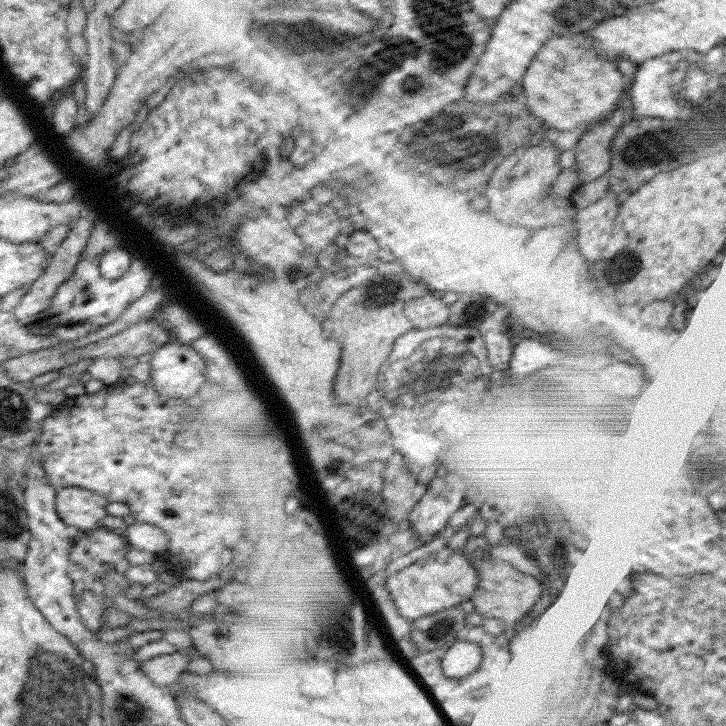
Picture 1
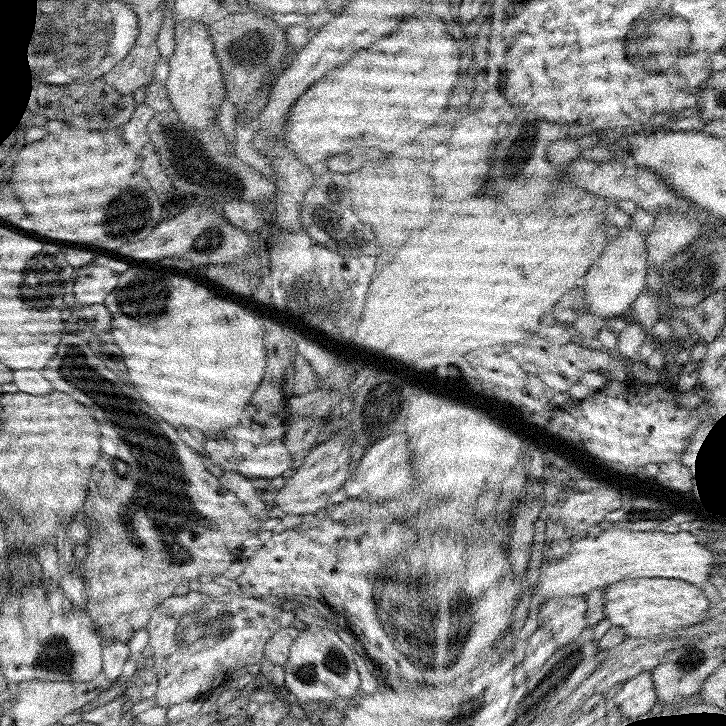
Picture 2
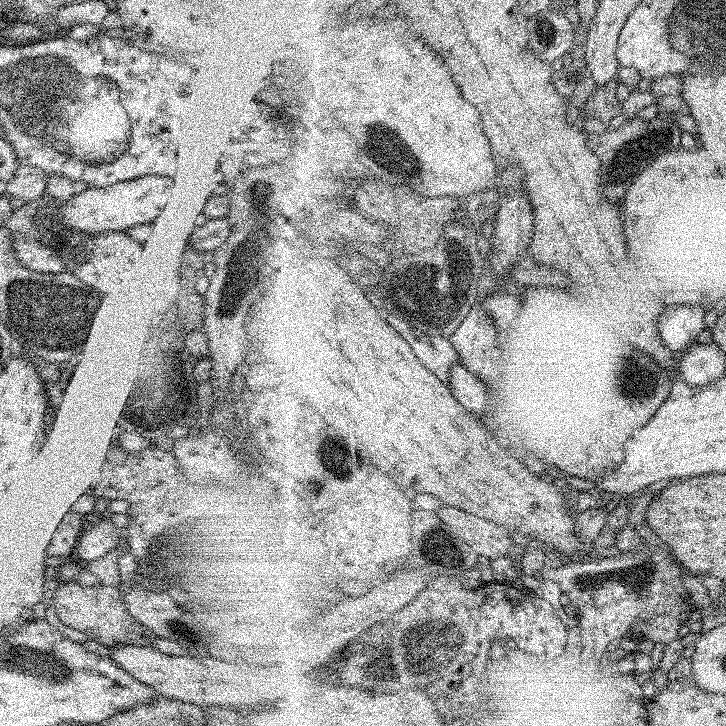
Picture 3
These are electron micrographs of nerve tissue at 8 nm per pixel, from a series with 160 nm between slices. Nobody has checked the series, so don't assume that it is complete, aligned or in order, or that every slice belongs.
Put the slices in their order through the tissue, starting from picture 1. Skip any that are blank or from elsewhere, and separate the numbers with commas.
1, 2, 3

